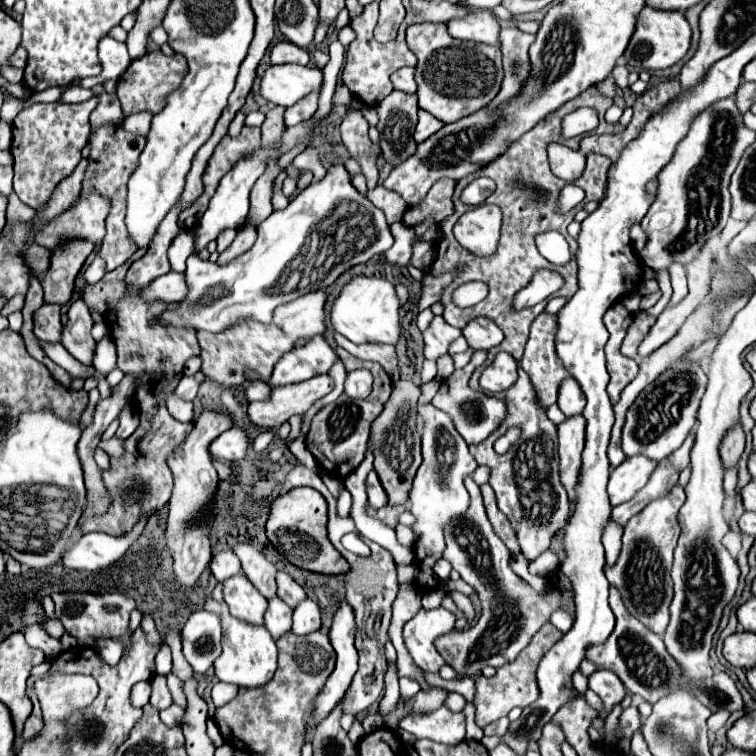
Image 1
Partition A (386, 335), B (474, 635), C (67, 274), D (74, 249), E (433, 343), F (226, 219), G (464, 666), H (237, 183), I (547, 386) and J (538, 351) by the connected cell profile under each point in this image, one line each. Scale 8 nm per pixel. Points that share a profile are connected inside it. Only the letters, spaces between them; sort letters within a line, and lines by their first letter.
A
B G
C D
E
F H
I J

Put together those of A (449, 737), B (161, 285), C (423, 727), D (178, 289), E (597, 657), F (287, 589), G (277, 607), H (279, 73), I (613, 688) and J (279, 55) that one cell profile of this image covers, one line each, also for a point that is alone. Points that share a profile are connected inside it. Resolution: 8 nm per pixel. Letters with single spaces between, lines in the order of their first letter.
A C
B D
E
F
G
H
I
J

